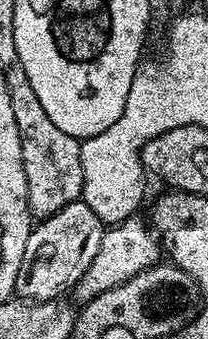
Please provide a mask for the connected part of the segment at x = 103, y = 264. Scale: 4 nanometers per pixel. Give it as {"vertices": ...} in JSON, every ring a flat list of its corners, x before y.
{"vertices":[[139,216,128,217,121,225,105,228,102,243,98,243,98,255,94,255,94,263,78,279,74,290,77,302,83,303,102,295,102,291,110,291,110,287,118,287,118,283,126,283,126,279,134,279,151,265,157,264,162,257,162,246,147,220,139,221]]}

